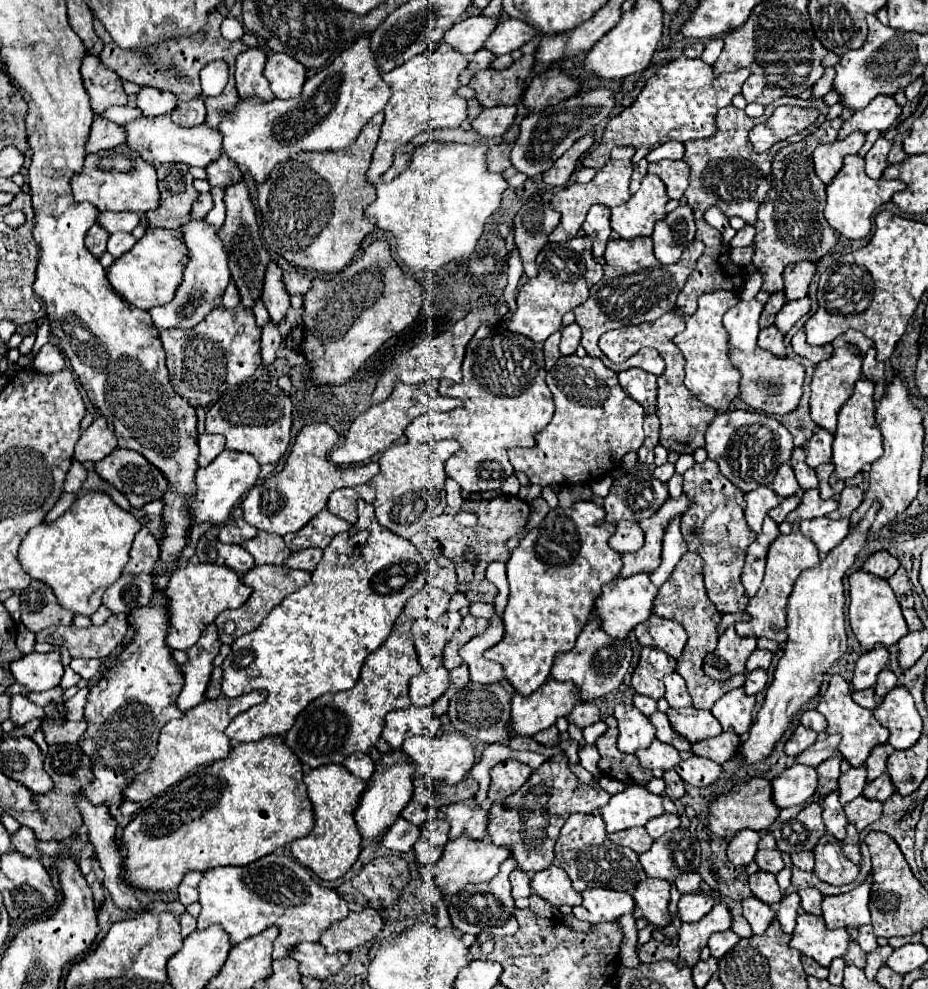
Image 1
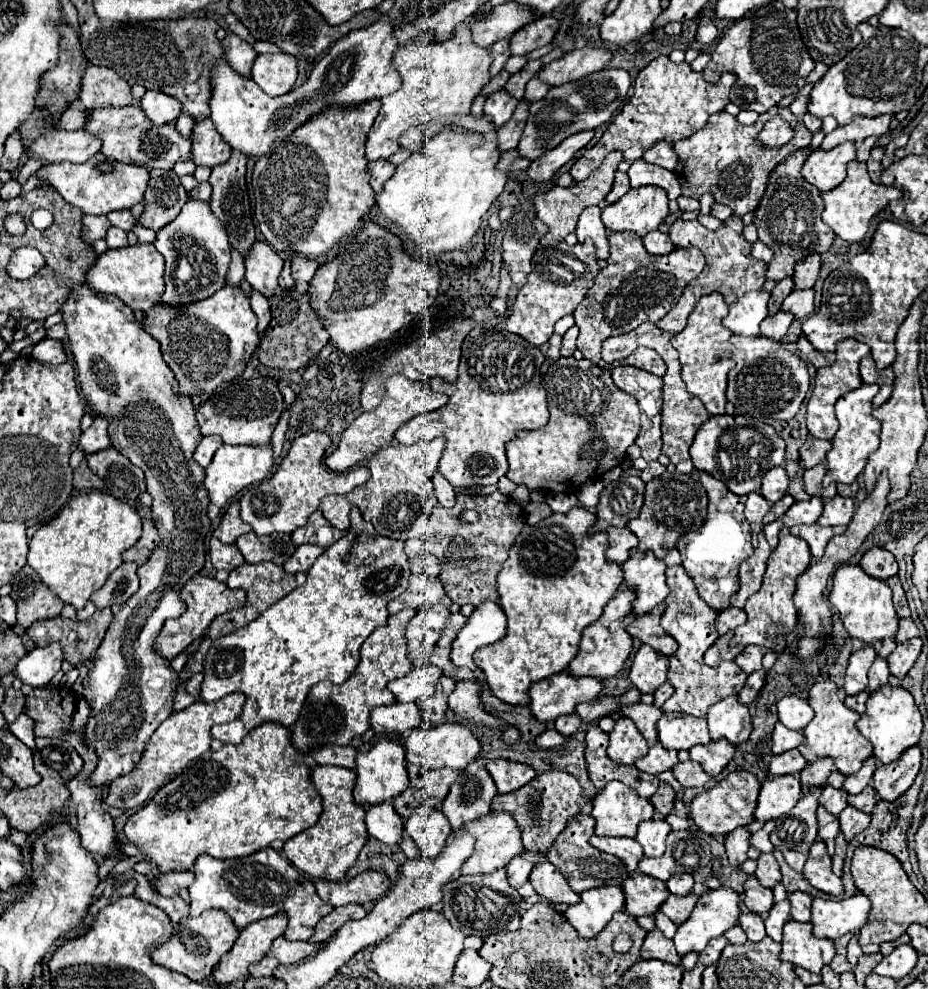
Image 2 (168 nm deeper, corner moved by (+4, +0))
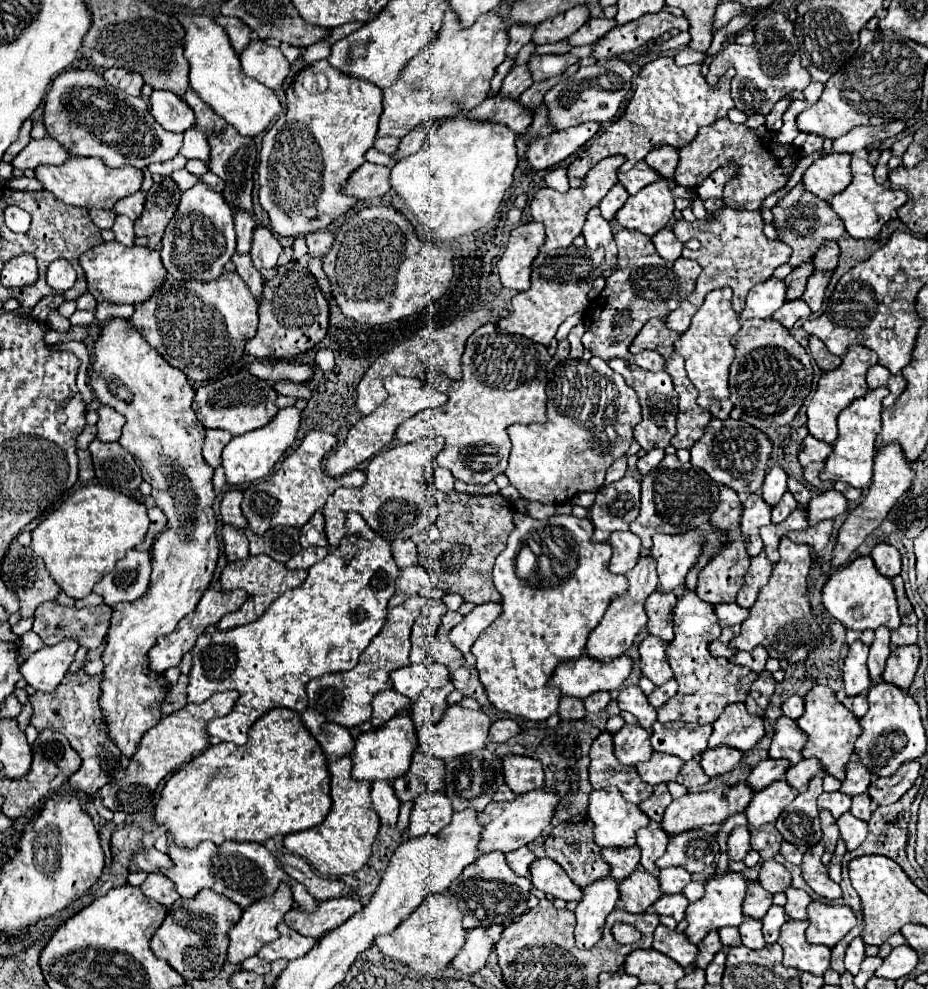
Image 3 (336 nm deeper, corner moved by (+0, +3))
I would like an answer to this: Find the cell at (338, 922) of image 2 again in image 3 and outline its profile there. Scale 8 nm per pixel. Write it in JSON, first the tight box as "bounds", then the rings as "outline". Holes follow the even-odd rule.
{"bounds":[286,896,362,938],"outline":[[[350,896],[332,898],[332,900],[326,900],[326,902],[320,902],[318,910],[310,916],[292,908],[286,914],[286,924],[290,928],[294,928],[296,932],[300,932],[302,936],[320,938],[322,934],[326,934],[326,932],[338,928],[340,924],[344,924],[350,916],[354,916],[360,910],[362,910],[362,904],[356,898],[350,898]]]}

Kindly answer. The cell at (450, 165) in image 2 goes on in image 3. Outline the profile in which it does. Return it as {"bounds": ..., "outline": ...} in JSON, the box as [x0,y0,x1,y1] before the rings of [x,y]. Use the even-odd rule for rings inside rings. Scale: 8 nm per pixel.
{"bounds":[390,114,516,242],"outline":[[[460,114],[430,132],[416,154],[396,162],[390,188],[434,240],[448,242],[484,228],[496,216],[516,164],[516,134],[512,130],[490,122],[470,122]]]}

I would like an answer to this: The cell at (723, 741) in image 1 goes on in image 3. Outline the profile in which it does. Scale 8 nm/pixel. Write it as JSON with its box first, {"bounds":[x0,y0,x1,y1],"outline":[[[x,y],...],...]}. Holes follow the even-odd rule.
{"bounds":[700,746,742,778],"outline":[[[726,746],[708,748],[706,752],[702,752],[700,766],[708,776],[714,778],[724,772],[730,772],[738,764],[740,756],[742,756],[742,752],[738,752],[736,748],[726,748]]]}

